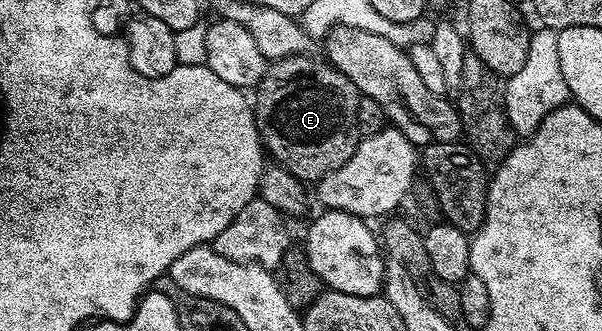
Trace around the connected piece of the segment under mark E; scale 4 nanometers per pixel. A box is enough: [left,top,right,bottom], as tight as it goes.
[255,55,359,183]

